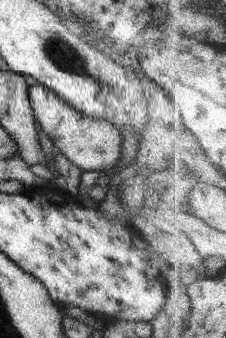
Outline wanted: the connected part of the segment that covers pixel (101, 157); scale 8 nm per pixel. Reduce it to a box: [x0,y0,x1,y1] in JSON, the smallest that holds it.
[27,81,122,171]

